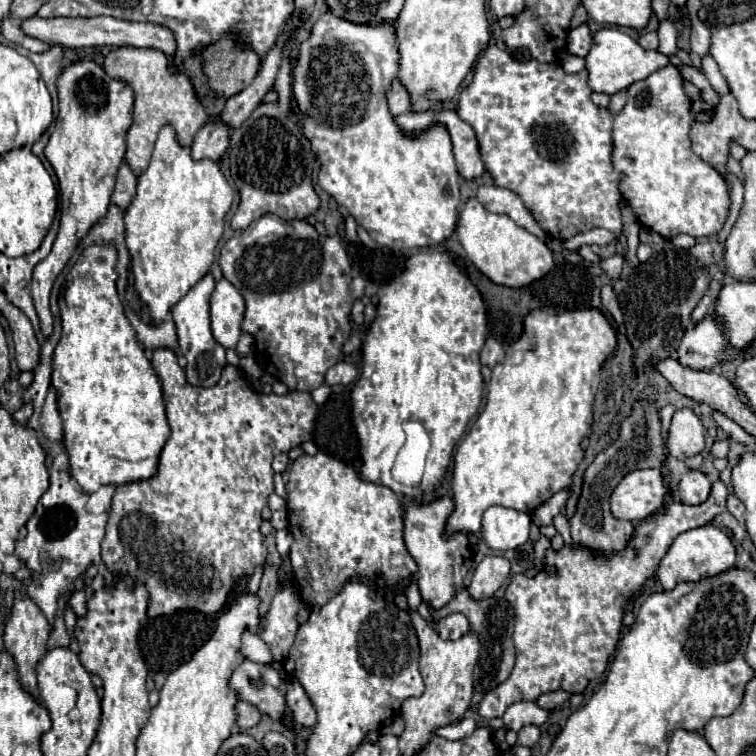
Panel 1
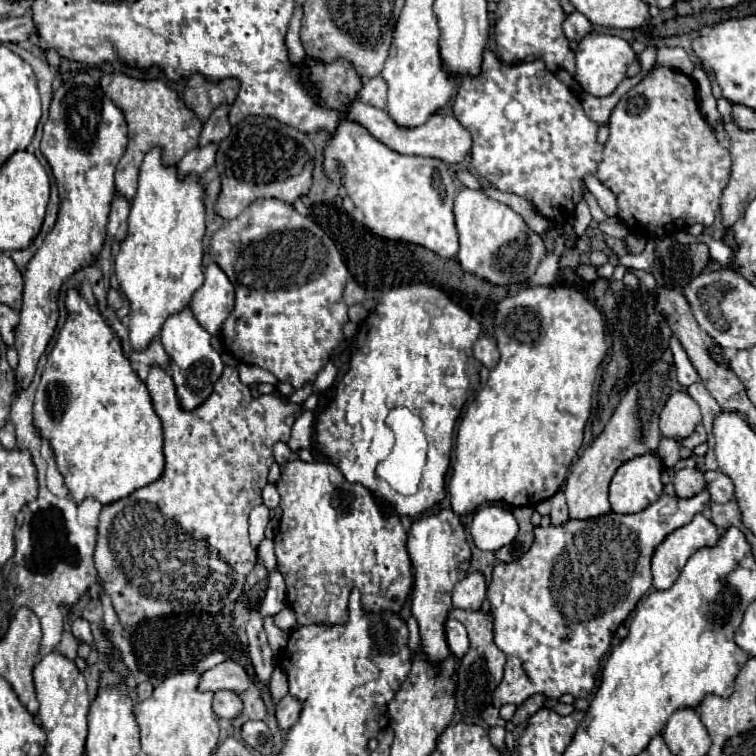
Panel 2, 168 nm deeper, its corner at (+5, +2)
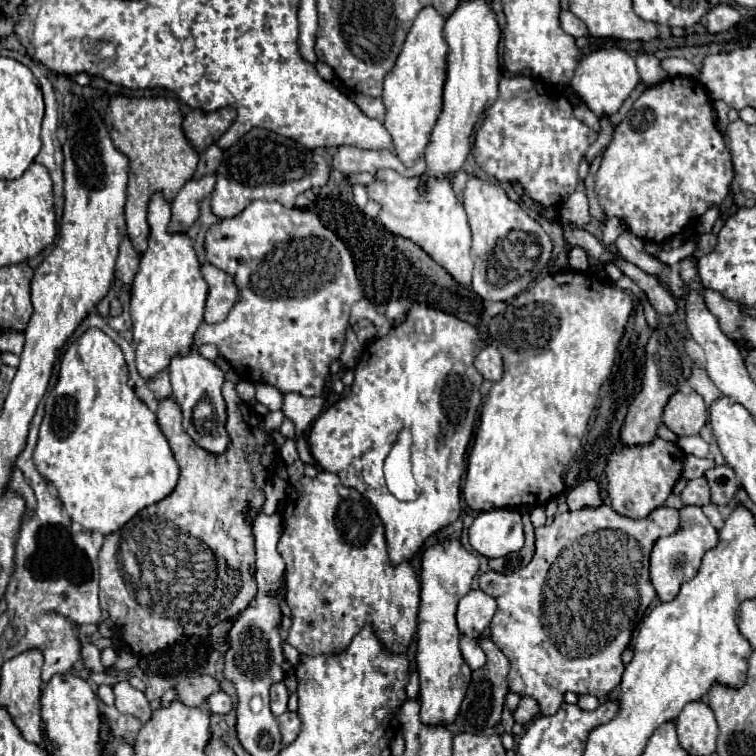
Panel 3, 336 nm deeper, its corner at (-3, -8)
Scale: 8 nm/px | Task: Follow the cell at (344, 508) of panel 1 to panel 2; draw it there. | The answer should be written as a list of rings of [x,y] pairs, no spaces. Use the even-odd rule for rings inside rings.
[[[288,462],[282,468],[282,478],[276,488],[280,494],[282,518],[278,534],[274,536],[274,552],[278,560],[278,570],[286,582],[286,602],[296,614],[296,626],[300,628],[310,624],[346,624],[348,596],[352,588],[358,588],[358,592],[362,594],[362,608],[366,612],[398,614],[414,582],[410,556],[406,552],[408,536],[402,528],[400,518],[386,518],[382,506],[362,484],[346,482],[344,486],[342,472],[330,462]]]

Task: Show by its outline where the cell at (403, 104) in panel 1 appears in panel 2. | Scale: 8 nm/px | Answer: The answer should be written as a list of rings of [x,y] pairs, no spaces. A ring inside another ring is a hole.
[[[380,76],[366,80],[358,92],[358,100],[374,108],[386,108],[386,82]]]

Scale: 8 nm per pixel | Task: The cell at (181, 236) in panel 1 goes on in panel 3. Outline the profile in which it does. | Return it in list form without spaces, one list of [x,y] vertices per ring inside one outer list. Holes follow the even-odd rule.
[[[154,192],[148,204],[148,250],[140,256],[140,266],[132,282],[130,316],[136,346],[136,368],[142,378],[152,378],[156,372],[168,368],[170,356],[188,352],[192,348],[194,332],[204,318],[204,304],[208,284],[202,278],[200,262],[186,232],[170,232],[172,204],[162,192]]]

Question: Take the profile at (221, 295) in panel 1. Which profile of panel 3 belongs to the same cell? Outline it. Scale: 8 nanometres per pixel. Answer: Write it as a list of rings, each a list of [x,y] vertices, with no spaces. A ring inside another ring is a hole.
[[[212,264],[202,266],[202,276],[210,288],[208,300],[206,300],[206,312],[204,312],[204,322],[216,324],[226,320],[228,312],[234,308],[234,304],[240,298],[238,286],[234,284],[234,278],[220,268]]]

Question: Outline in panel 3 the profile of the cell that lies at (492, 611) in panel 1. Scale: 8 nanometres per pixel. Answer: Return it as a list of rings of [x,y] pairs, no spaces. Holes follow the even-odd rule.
[[[478,638],[478,644],[486,654],[486,666],[472,672],[470,688],[468,688],[466,698],[462,700],[460,712],[456,716],[456,724],[462,726],[464,732],[472,732],[472,734],[476,734],[476,732],[480,732],[484,728],[492,728],[492,726],[496,726],[500,722],[504,698],[508,694],[506,676],[510,672],[510,662],[506,660],[506,656],[498,650],[498,646],[490,638]]]

